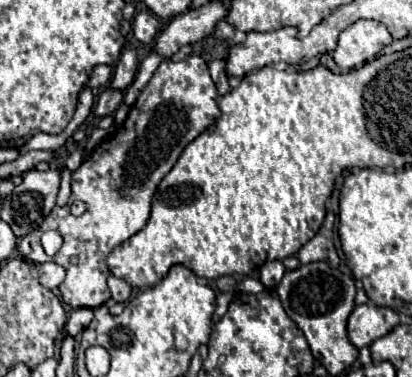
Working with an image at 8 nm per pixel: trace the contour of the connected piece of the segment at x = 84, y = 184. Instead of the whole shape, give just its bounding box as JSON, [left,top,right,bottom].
[19,54,221,310]

